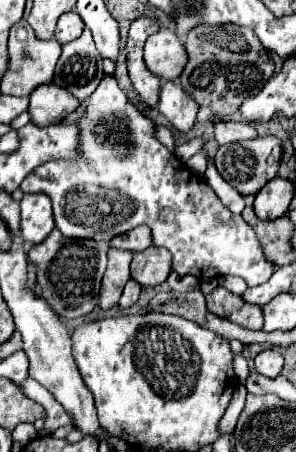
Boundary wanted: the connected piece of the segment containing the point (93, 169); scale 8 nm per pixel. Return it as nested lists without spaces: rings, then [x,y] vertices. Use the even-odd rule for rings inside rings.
[[[103,75],[99,87],[95,89],[95,93],[93,93],[91,99],[89,99],[87,111],[85,111],[83,117],[79,119],[79,129],[81,129],[81,135],[83,135],[83,139],[85,139],[83,151],[87,151],[87,159],[83,159],[83,163],[67,163],[67,161],[63,161],[63,159],[45,163],[43,167],[37,167],[31,175],[27,175],[25,183],[21,183],[21,191],[23,191],[23,193],[47,193],[47,195],[51,197],[51,201],[53,201],[55,225],[57,225],[57,229],[59,229],[63,235],[67,235],[67,237],[95,239],[95,241],[101,241],[101,239],[111,241],[111,239],[113,239],[115,235],[119,235],[119,233],[125,233],[125,231],[129,231],[129,229],[133,229],[133,227],[137,227],[137,225],[147,225],[151,233],[153,233],[153,245],[165,247],[165,249],[171,253],[171,257],[173,257],[173,269],[175,269],[177,273],[181,273],[181,275],[189,275],[189,273],[191,273],[191,275],[199,277],[201,281],[211,279],[211,277],[221,277],[221,275],[237,275],[237,277],[243,277],[249,287],[255,287],[255,285],[265,283],[265,281],[271,277],[271,273],[273,273],[273,263],[269,263],[269,261],[263,257],[263,251],[261,251],[261,245],[259,245],[259,241],[257,241],[257,237],[255,237],[255,231],[243,221],[241,215],[231,213],[231,211],[219,201],[219,197],[217,197],[215,191],[205,183],[203,177],[193,175],[183,161],[179,161],[171,151],[167,151],[167,149],[153,137],[153,127],[155,127],[155,125],[153,125],[147,117],[143,117],[143,115],[127,101],[127,95],[119,89],[115,77],[113,77],[113,75]]]

